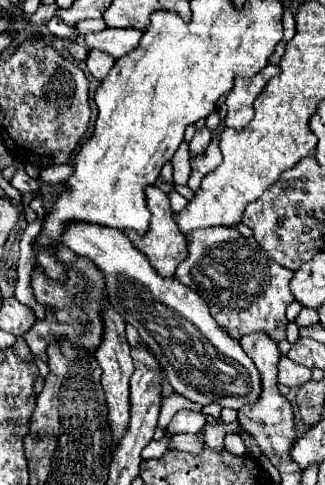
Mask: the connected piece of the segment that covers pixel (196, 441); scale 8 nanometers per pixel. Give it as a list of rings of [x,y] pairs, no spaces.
[[[176,433],[176,435],[170,435],[170,441],[168,441],[170,447],[174,449],[182,449],[182,451],[188,451],[188,453],[200,453],[204,449],[204,435],[192,435],[192,433]]]

